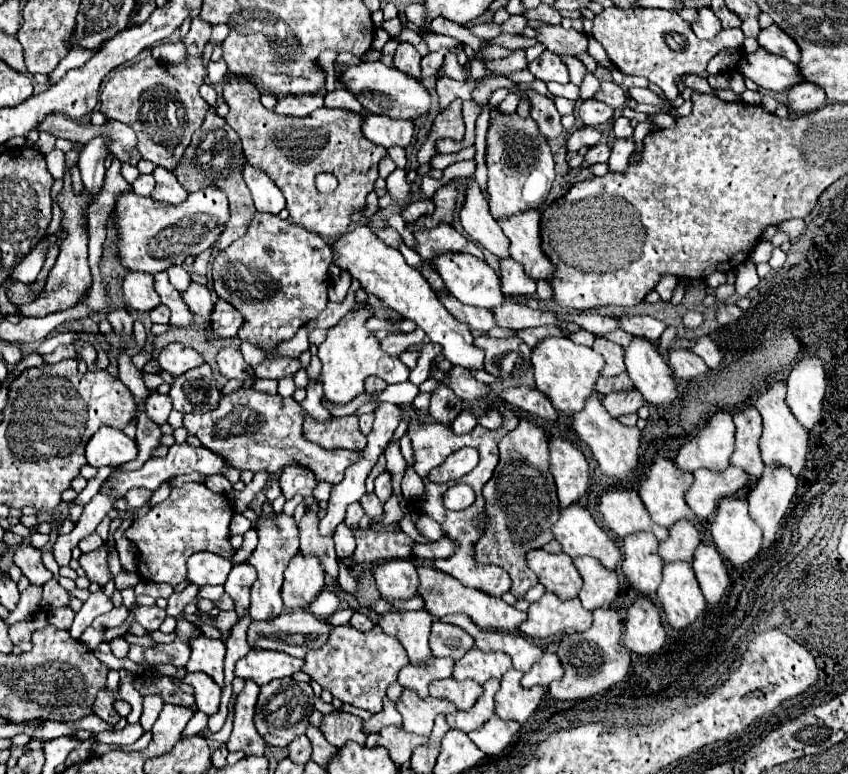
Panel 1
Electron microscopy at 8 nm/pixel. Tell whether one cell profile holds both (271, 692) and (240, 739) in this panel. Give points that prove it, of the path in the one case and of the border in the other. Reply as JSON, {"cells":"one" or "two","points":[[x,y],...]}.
{"cells":"two","points":[[259,686],[260,692],[255,708],[254,723],[261,738],[264,738],[267,744]]}

